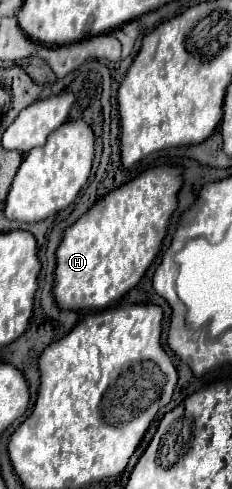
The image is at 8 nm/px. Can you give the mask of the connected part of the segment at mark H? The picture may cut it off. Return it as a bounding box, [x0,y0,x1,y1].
[54,167,182,310]

